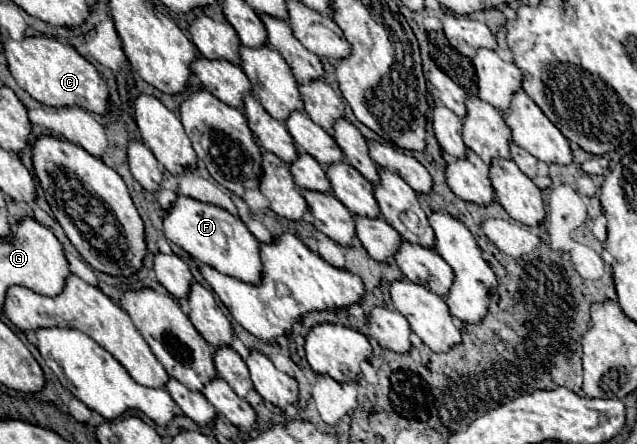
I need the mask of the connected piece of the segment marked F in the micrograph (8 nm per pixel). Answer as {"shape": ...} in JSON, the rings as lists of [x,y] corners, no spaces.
{"shape":[[[178,196],[178,200],[166,212],[164,236],[186,250],[192,258],[198,258],[222,274],[238,278],[246,284],[260,284],[262,280],[264,270],[260,260],[260,242],[250,234],[242,220],[234,218],[230,212],[218,206]]]}

